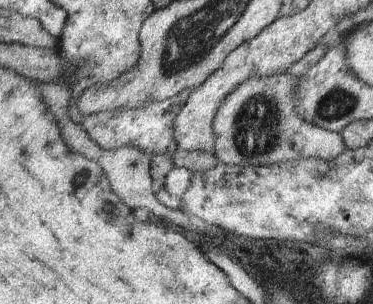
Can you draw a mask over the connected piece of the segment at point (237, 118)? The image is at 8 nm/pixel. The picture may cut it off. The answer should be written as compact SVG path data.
M288 73L254 78L240 84L227 97L224 105L218 110L217 119L214 122L217 137L214 153L222 163L237 166L269 166L304 158L330 161L340 157L348 149L341 133L310 123L301 114L297 102L298 84L301 79L297 75Z

